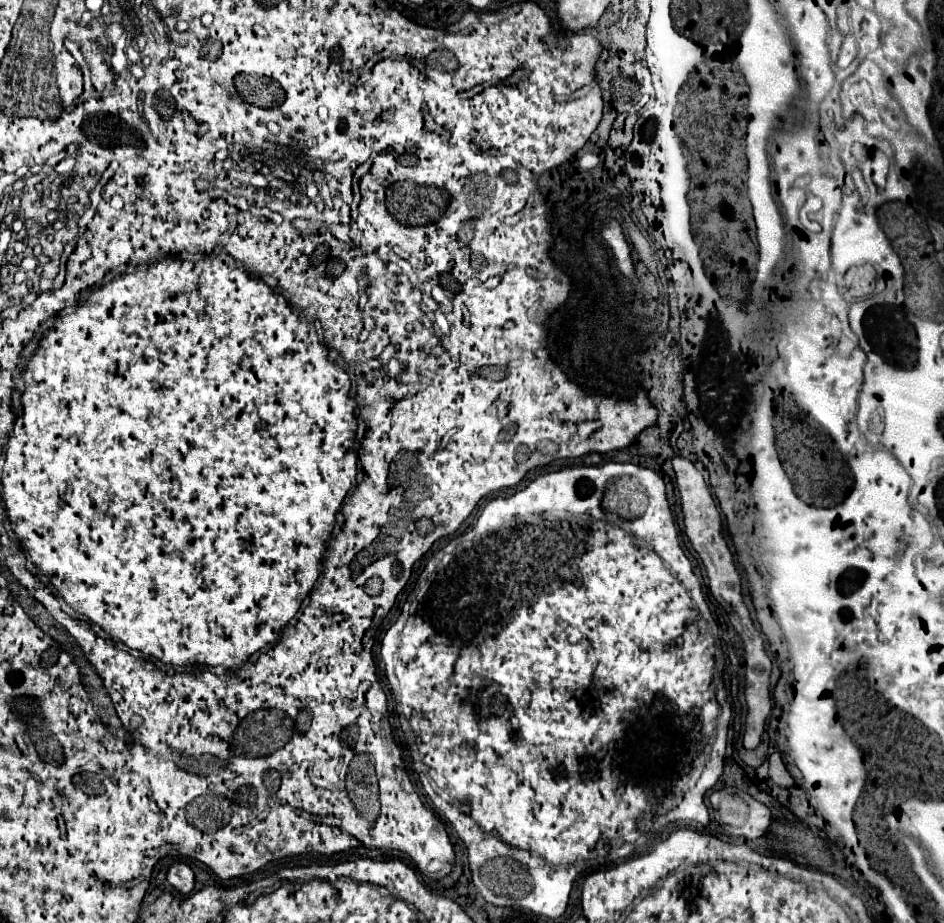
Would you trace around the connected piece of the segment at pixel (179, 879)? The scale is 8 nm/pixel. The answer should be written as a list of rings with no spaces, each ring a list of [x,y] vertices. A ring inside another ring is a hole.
[[[174,863],[170,869],[168,869],[168,875],[166,875],[168,883],[182,895],[188,895],[194,887],[194,873],[188,865],[184,863]]]

